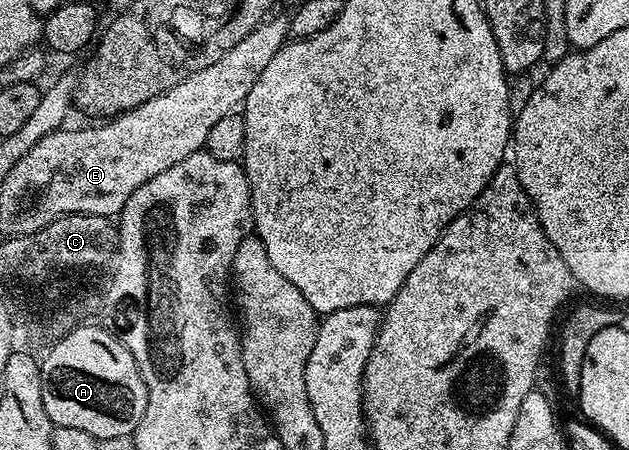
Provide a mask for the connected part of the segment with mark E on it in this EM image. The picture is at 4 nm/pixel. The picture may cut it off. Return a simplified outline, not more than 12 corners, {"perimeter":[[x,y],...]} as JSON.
{"perimeter":[[271,16],[136,109],[40,137],[17,234],[121,216],[144,181],[203,150],[285,46]]}

